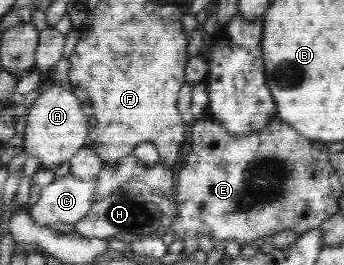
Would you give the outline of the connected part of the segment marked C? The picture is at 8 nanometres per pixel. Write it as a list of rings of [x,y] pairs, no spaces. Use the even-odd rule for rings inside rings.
[[[66,175],[45,185],[39,200],[32,206],[33,218],[45,227],[60,222],[79,222],[92,205],[92,182],[83,182]]]

